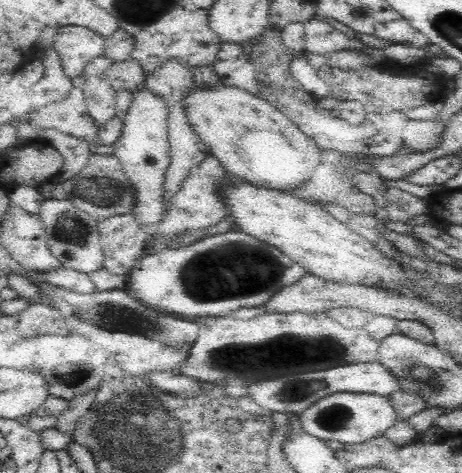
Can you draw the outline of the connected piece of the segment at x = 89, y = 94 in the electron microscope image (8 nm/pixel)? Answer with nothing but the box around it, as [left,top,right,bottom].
[78,56,117,128]

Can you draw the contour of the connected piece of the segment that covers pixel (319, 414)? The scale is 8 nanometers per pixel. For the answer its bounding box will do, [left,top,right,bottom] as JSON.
[300,392,398,446]

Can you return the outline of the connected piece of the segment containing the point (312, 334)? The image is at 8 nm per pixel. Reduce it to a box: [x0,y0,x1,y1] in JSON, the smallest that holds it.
[175,310,379,384]

